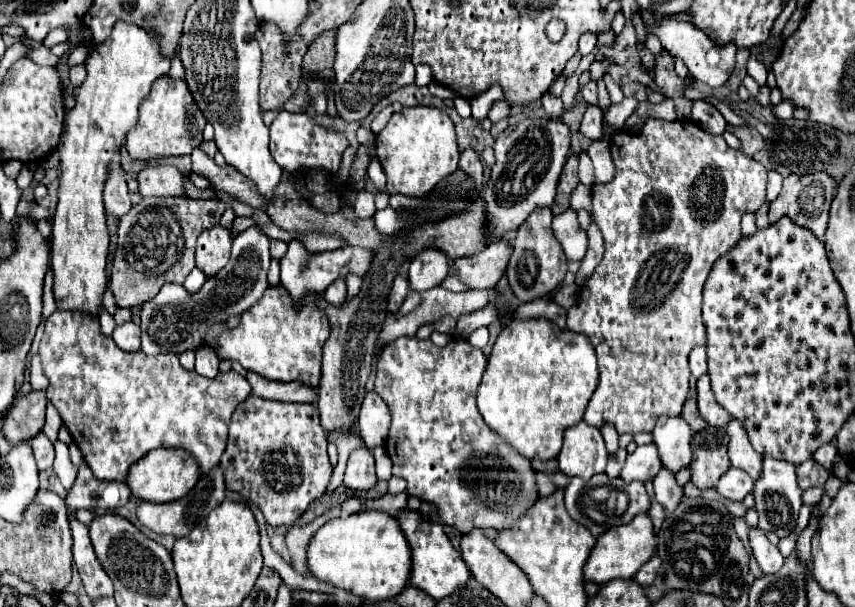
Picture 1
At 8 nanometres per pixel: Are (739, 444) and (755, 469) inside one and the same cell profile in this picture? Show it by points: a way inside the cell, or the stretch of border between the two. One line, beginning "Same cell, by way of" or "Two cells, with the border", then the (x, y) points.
Same cell, by way of (746, 458)

